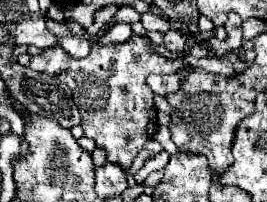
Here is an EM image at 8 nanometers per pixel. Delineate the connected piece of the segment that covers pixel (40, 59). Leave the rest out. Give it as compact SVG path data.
M132 33L132 37L124 43L94 45L86 59L74 59L62 47L52 47L30 61L32 69L52 75L72 89L82 113L82 129L86 137L92 137L96 147L106 151L108 161L118 163L124 169L132 165L144 143L152 139L158 129L154 93L146 85L146 77L150 73L176 73L182 65L182 59L174 61L158 55L152 49L150 39L136 33Z

